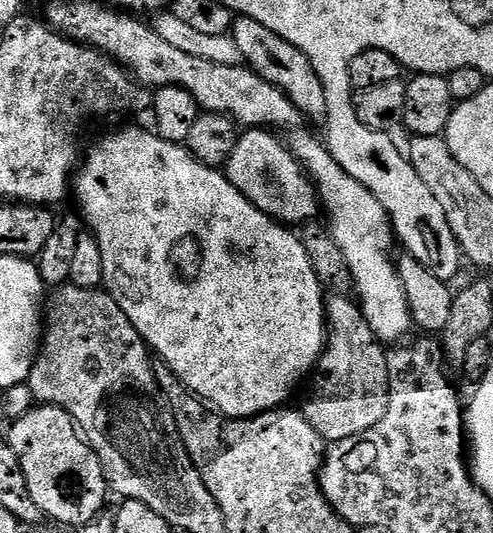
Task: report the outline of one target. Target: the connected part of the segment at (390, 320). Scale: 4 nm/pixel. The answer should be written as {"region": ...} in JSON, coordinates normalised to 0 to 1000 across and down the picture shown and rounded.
{"region":[[[621,240],[590,242],[586,251],[586,278],[600,300],[621,313],[621,325],[643,349],[657,402],[669,407],[669,439],[682,458],[690,458],[698,488],[706,488],[714,544],[738,585],[738,600],[746,600],[746,615],[763,623],[769,642],[777,645],[813,644],[822,636],[815,632],[836,619],[840,595],[832,589],[828,555],[807,516],[801,478],[791,478],[791,467],[803,462],[803,441],[779,383],[771,383],[771,375],[763,375],[763,368],[755,368],[730,338],[714,338],[714,330],[706,330],[706,323],[673,300],[659,265],[647,253],[643,259],[627,251]]]}

